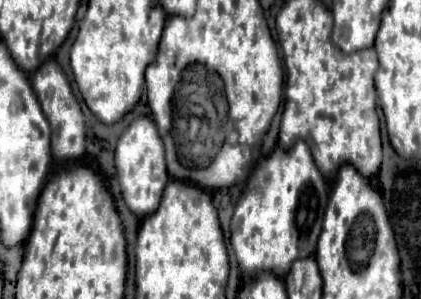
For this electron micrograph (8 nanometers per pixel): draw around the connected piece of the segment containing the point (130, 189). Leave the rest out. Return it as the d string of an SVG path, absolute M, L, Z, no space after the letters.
M137 116L127 126L127 130L121 134L121 138L117 142L117 150L115 150L115 168L117 168L121 192L123 192L123 198L125 198L125 204L129 206L129 210L139 218L155 212L161 202L163 188L165 188L169 176L167 176L167 168L165 168L163 140L161 140L159 130L155 128L155 120L151 120L151 116Z

